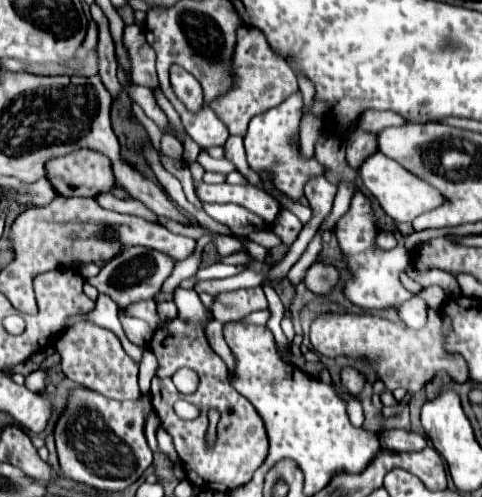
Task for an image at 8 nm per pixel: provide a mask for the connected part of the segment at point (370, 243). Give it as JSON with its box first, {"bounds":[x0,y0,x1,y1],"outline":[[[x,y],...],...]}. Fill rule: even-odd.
{"bounds":[332,188,414,310],"outline":[[[354,188],[350,210],[336,222],[332,232],[338,238],[338,246],[346,258],[348,270],[348,276],[342,278],[342,292],[354,306],[360,306],[362,310],[388,310],[398,308],[402,302],[414,296],[400,284],[400,274],[408,268],[408,250],[378,248],[376,238],[380,228],[372,210],[372,202],[358,188]]]}

